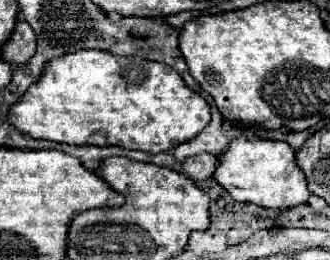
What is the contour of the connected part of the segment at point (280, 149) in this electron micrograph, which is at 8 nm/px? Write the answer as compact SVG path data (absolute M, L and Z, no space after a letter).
M240 137L230 149L218 157L220 165L214 179L232 195L234 201L246 201L270 209L292 209L304 205L310 197L306 177L296 165L296 151L284 141L270 141L260 137Z

